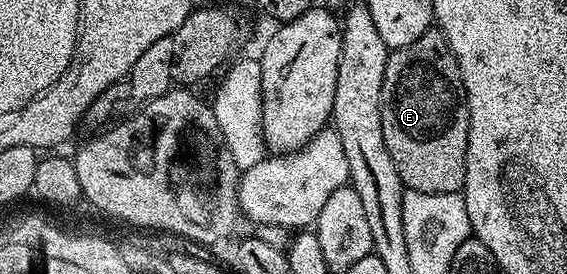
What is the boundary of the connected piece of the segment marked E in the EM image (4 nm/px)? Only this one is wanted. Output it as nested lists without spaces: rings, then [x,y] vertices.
[[[428,29],[414,43],[401,49],[389,52],[386,63],[386,75],[382,75],[382,99],[380,100],[380,114],[382,115],[382,139],[386,139],[386,151],[390,151],[390,159],[394,159],[394,167],[398,171],[405,190],[413,189],[423,193],[459,193],[464,188],[466,179],[466,143],[468,142],[468,102],[464,95],[464,84],[458,63],[446,43],[446,39],[439,29]]]

